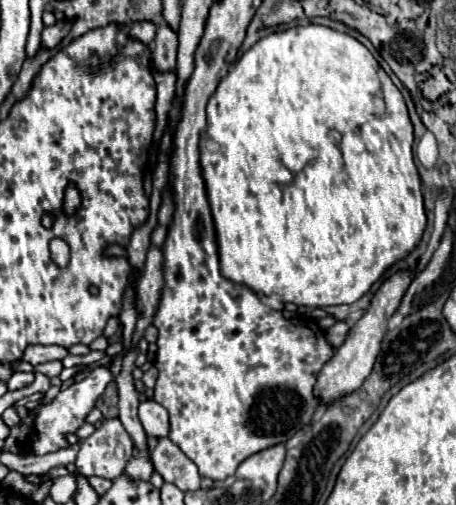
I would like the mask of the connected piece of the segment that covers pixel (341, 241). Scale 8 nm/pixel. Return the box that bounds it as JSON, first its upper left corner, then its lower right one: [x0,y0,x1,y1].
[200,25,426,307]

